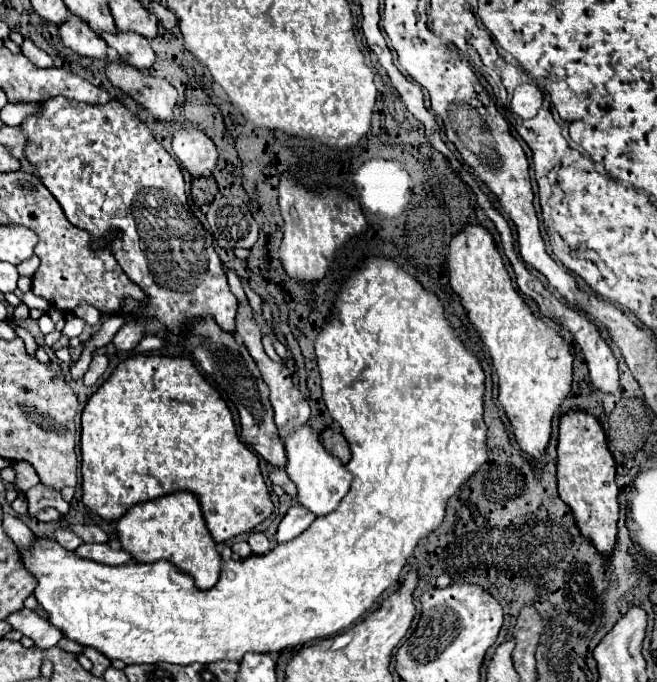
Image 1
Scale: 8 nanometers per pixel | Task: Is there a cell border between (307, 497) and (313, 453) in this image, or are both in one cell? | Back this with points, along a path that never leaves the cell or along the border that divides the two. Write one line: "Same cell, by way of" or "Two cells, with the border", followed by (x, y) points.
Same cell, by way of (306, 495)

